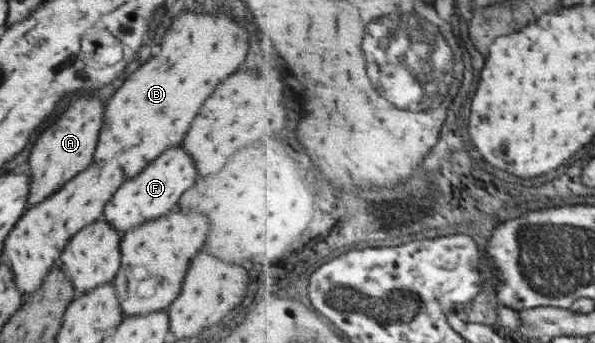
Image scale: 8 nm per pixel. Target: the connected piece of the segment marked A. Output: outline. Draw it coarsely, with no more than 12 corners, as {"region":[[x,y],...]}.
{"region":[[76,94],[36,138],[26,208],[90,164],[104,100]]}

